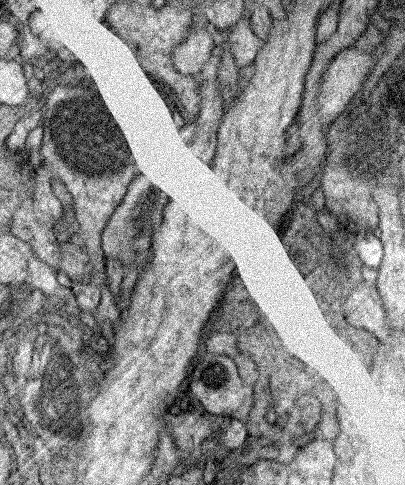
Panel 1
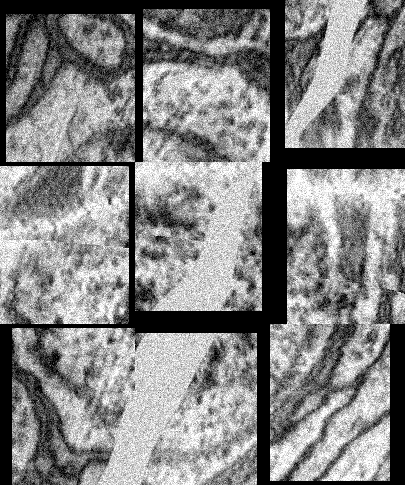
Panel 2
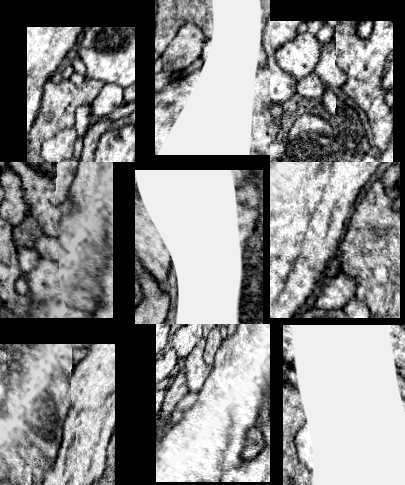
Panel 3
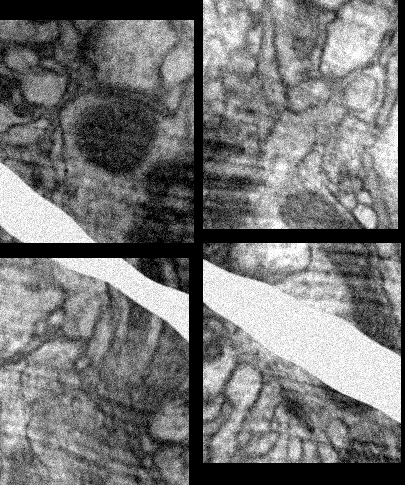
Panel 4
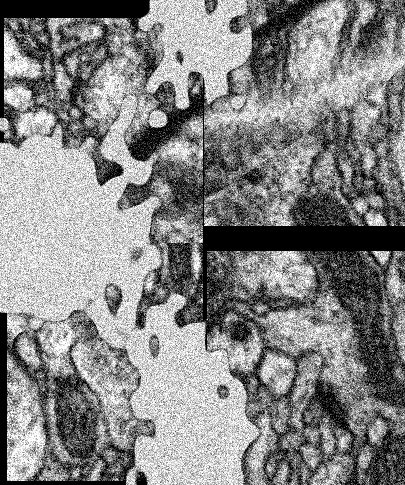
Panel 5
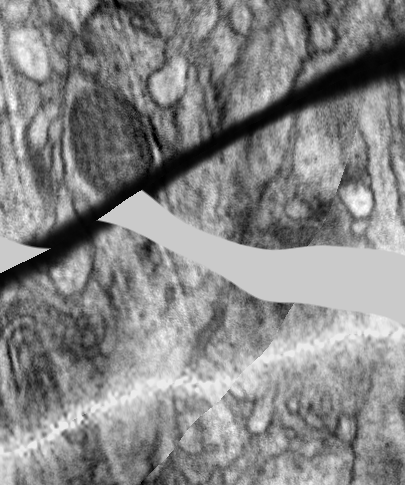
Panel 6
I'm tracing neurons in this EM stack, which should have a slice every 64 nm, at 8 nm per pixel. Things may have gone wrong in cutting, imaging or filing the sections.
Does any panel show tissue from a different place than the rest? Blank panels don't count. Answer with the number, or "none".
2

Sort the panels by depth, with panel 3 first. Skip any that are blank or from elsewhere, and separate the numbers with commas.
3, 1, 6, 4, 5

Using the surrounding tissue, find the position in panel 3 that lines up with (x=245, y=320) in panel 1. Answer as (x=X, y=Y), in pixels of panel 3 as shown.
(x=361, y=271)

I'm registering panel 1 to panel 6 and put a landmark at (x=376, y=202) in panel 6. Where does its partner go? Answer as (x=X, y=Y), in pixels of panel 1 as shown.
(x=385, y=252)

